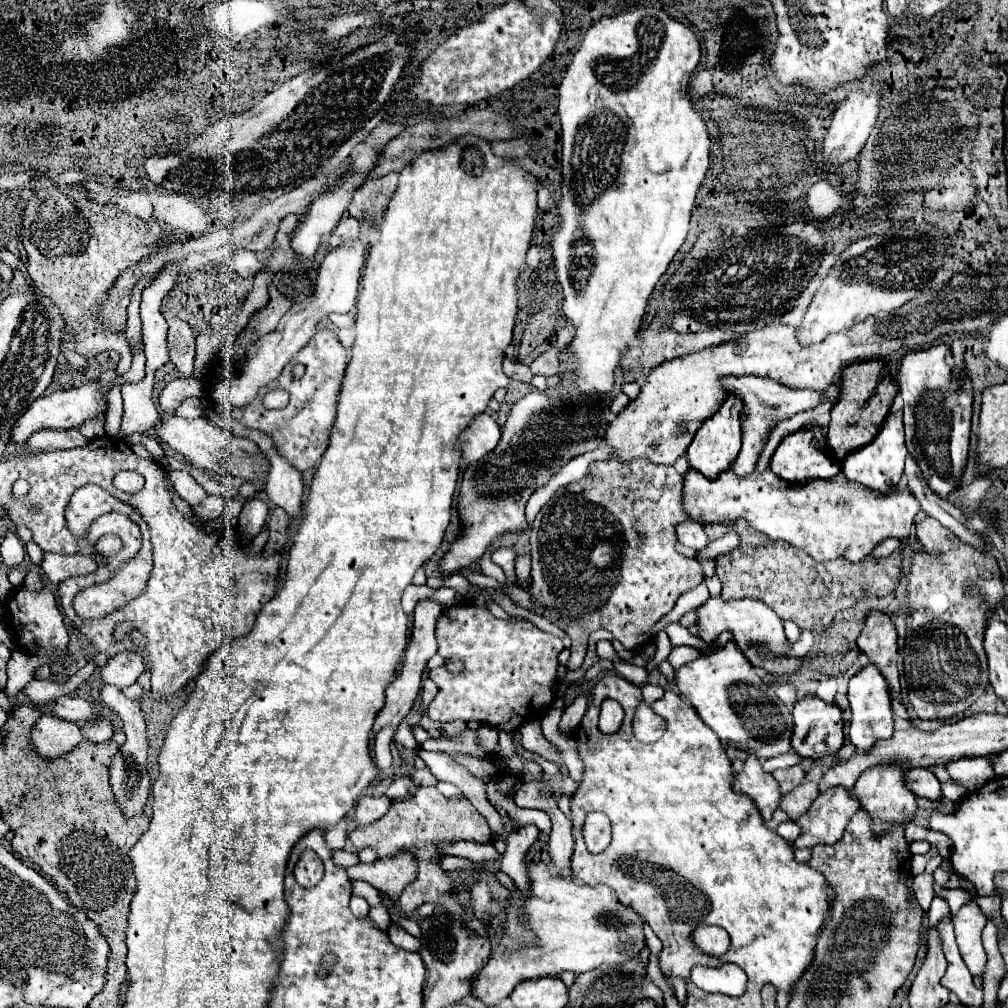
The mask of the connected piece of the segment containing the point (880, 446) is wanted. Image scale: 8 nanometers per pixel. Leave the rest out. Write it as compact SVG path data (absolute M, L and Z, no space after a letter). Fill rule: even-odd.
M890 412L880 428L880 432L874 436L870 444L864 448L854 450L842 460L842 474L858 484L864 484L876 492L886 492L898 484L904 472L904 460L908 456L906 444L904 444L904 424L902 424L902 412Z

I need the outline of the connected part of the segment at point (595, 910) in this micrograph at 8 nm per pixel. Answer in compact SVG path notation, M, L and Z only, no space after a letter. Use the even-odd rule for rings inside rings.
M542 862L530 864L528 876L530 894L524 896L524 900L518 894L512 896L504 936L492 950L488 964L480 970L480 976L472 986L472 996L482 1000L486 1006L494 1006L510 996L524 980L558 976L566 970L582 974L598 968L600 964L624 964L644 946L640 916L632 912L632 908L620 904L612 888L580 886L574 878L552 874ZM520 914L524 916L522 926Z

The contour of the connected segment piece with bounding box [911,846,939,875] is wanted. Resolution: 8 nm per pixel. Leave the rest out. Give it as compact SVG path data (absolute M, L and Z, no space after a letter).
M935 846L925 855L914 855L912 858L911 873L918 875L924 872L928 861L937 855L939 855L939 853Z

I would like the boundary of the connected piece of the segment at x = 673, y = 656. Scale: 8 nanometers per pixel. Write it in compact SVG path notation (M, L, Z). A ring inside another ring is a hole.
M680 646L680 648L674 648L674 650L670 652L670 656L668 656L668 662L672 664L672 668L674 668L674 670L678 670L678 668L682 668L684 664L688 664L688 662L696 660L698 656L700 656L700 654L698 654L698 650L696 650L696 648Z

